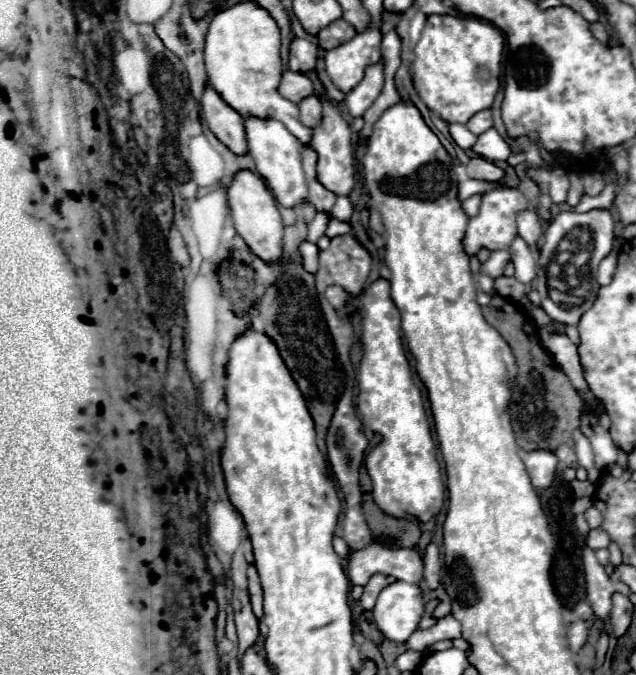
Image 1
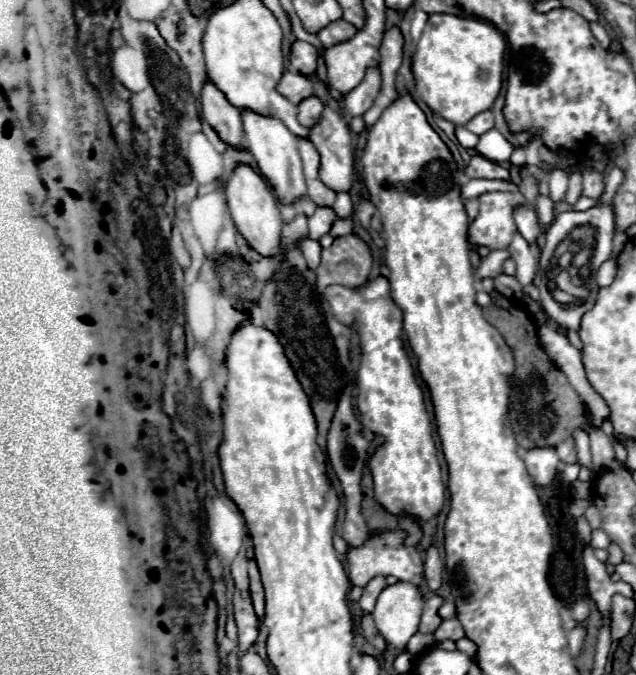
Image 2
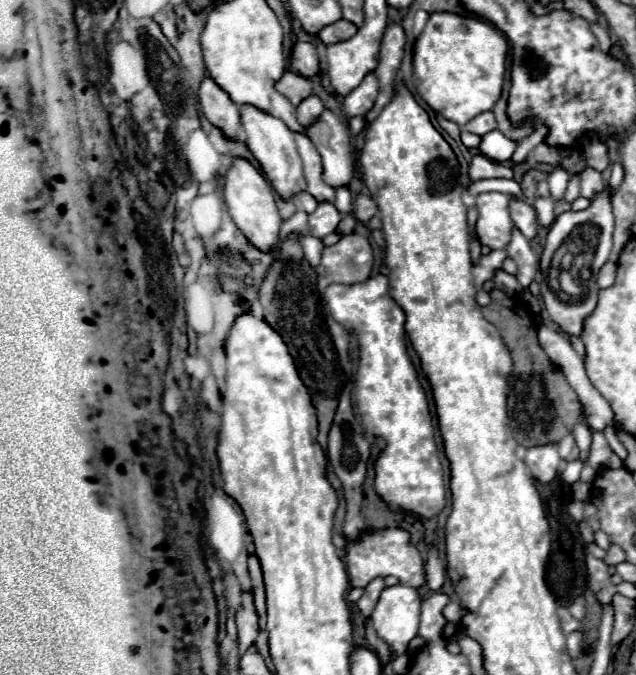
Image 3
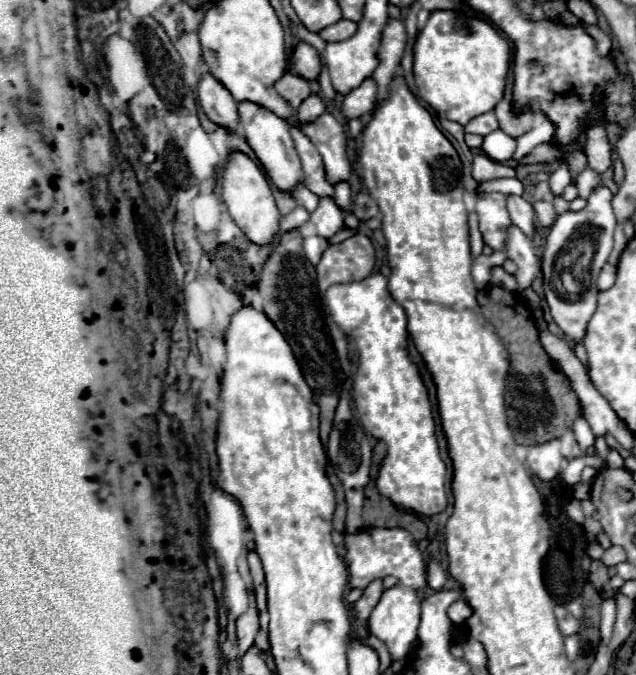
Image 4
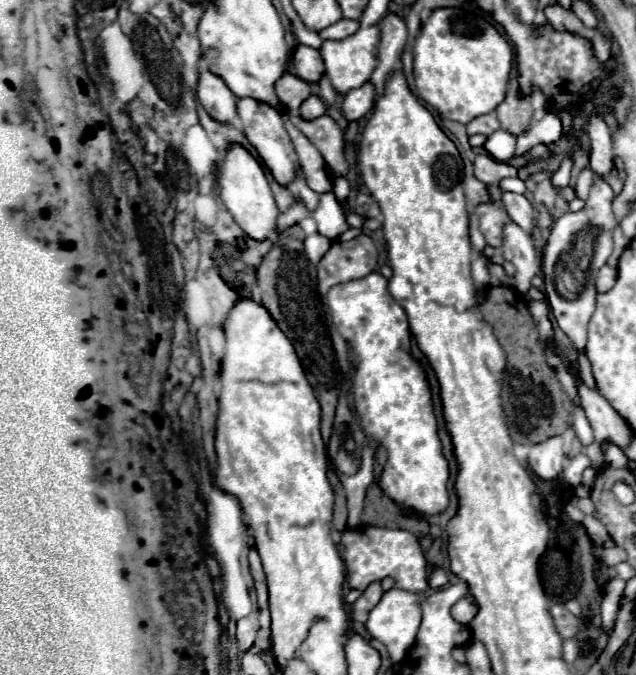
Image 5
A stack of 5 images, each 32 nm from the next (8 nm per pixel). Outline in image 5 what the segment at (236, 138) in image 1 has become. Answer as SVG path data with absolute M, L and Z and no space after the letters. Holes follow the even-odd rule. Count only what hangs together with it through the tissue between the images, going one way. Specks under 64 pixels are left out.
M202 72L198 82L198 102L216 122L232 122L236 116L236 96L228 92L224 80L220 80L212 72Z

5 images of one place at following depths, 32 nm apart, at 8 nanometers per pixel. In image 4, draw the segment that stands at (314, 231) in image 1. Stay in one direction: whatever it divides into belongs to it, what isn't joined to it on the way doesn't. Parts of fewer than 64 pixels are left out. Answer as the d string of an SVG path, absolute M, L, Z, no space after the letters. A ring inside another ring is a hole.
M322 198L318 208L310 214L310 222L316 226L316 234L322 238L330 238L336 232L344 228L344 214L342 210L334 204L332 198Z

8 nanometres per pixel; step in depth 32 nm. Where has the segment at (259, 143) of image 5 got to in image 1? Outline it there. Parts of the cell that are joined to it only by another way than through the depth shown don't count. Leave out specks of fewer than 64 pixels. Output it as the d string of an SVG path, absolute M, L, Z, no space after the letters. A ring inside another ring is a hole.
M248 118L244 120L244 126L246 126L248 150L256 162L256 170L264 178L266 186L272 190L278 204L286 208L296 208L308 202L308 186L302 170L302 156L300 156L300 146L296 138L278 120Z

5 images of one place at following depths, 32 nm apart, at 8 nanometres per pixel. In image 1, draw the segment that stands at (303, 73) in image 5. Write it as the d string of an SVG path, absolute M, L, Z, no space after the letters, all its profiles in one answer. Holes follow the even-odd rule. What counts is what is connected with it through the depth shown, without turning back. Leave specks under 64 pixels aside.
M294 38L290 42L290 56L288 56L288 68L294 72L310 72L316 68L318 48L306 40L306 38Z

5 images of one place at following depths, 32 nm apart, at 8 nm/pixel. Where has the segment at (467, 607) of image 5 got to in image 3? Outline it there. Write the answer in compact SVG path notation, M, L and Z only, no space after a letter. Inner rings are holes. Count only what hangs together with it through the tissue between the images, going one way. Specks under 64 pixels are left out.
M452 600L452 602L446 604L446 608L442 610L442 614L444 614L444 618L450 620L450 622L460 622L460 616L464 614L464 610L460 608L460 604L456 604L456 602Z

